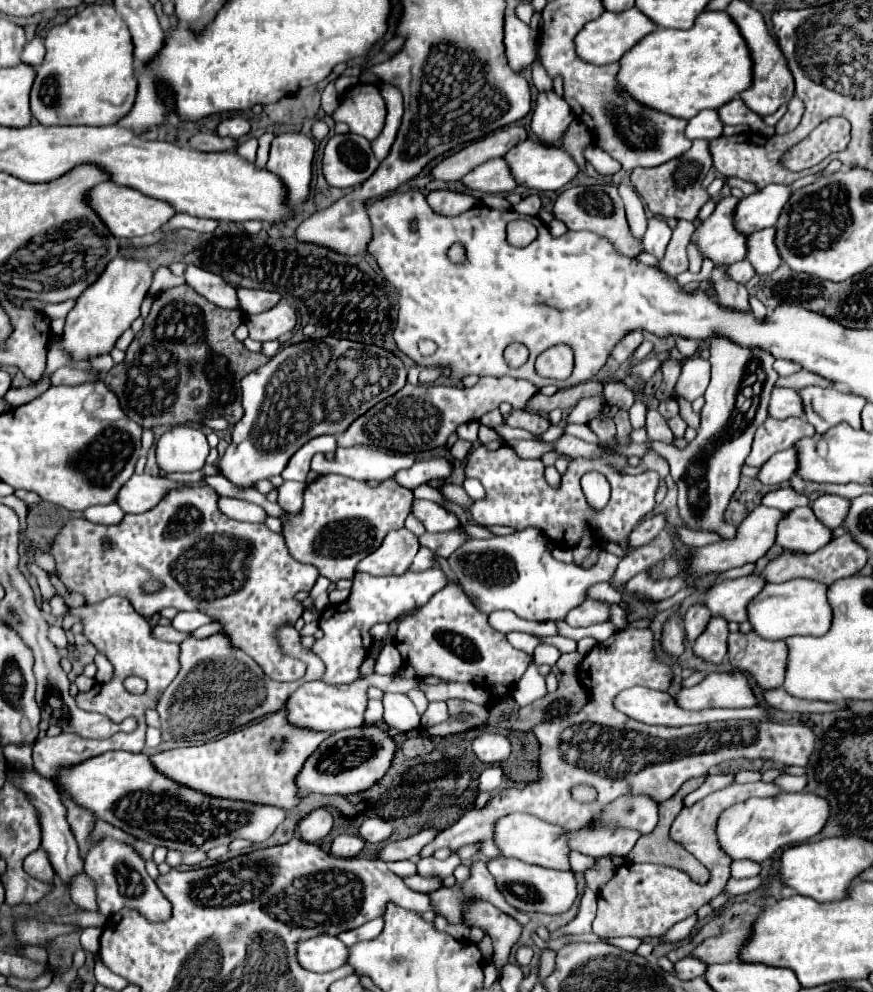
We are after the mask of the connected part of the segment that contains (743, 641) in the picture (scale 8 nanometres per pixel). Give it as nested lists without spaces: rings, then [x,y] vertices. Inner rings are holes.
[[[736,632],[728,636],[728,660],[734,670],[752,676],[760,688],[780,688],[786,666],[786,644],[782,640],[764,640],[754,632]]]

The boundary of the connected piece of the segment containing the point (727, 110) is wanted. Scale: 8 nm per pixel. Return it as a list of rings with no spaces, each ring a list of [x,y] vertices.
[[[734,98],[732,102],[726,102],[726,106],[718,108],[718,116],[722,124],[726,126],[750,126],[754,132],[760,132],[764,136],[772,136],[774,128],[766,126],[758,114],[748,110],[740,98]]]

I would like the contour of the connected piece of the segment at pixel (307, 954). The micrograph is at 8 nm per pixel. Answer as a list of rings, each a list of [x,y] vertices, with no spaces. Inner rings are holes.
[[[320,934],[298,946],[298,960],[306,970],[330,972],[348,964],[350,950],[334,936]]]

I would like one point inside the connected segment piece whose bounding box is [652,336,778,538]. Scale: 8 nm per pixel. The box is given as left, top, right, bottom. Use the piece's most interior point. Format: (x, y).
(707, 471)

